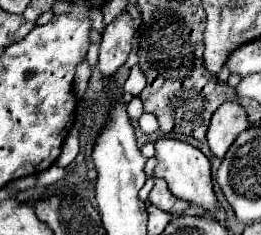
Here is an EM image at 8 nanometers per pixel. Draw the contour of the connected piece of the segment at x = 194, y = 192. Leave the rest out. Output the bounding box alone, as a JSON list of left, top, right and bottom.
[153,137,219,211]

